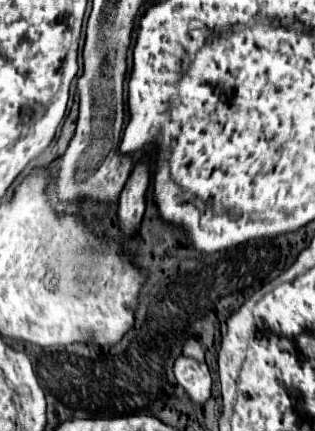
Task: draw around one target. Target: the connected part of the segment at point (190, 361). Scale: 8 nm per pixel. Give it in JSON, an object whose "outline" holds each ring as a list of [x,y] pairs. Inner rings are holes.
{"outline":[[[180,354],[174,362],[174,376],[196,404],[204,404],[210,398],[212,378],[206,362],[198,362],[190,356]]]}

